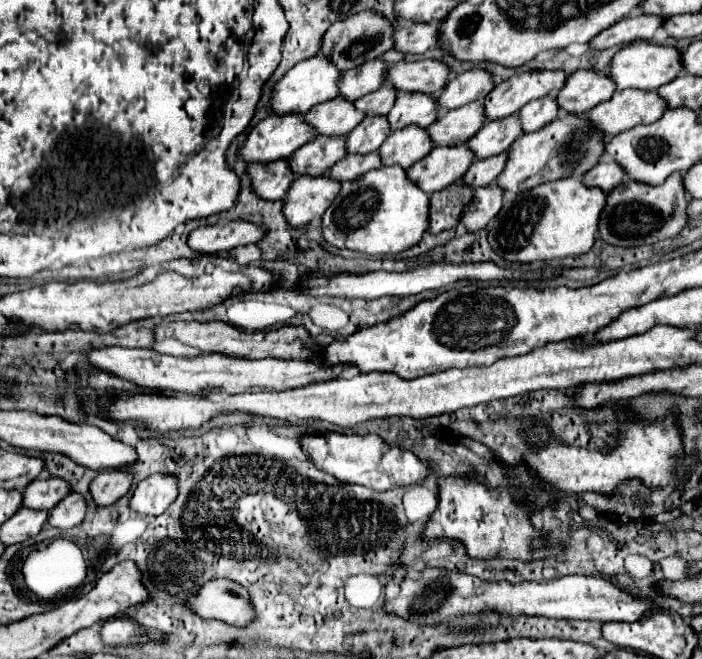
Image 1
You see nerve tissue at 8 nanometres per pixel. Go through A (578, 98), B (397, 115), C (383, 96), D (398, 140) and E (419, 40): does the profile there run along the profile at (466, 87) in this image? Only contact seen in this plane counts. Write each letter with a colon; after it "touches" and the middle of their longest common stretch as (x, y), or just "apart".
A: apart
B: touches (437, 105)
C: apart
D: apart
E: apart

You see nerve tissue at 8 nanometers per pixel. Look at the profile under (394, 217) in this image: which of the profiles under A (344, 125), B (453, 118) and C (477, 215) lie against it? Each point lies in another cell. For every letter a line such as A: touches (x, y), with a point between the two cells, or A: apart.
A: apart
B: apart
C: apart

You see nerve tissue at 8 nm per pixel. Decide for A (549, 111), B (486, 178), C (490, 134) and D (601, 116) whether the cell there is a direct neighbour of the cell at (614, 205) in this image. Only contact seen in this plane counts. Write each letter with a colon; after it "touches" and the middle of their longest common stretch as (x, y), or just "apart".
A: apart
B: apart
C: apart
D: apart

